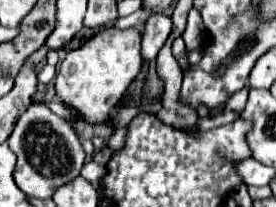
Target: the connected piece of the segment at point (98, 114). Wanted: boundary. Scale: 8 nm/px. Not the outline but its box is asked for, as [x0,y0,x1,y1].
[54,27,142,125]

